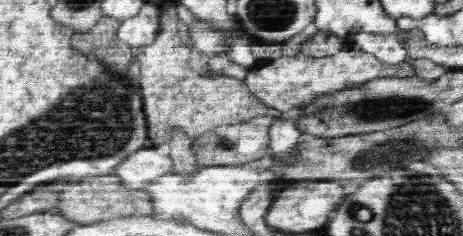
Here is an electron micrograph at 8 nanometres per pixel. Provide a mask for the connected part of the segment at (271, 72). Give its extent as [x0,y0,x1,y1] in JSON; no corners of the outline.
[243,44,414,114]

